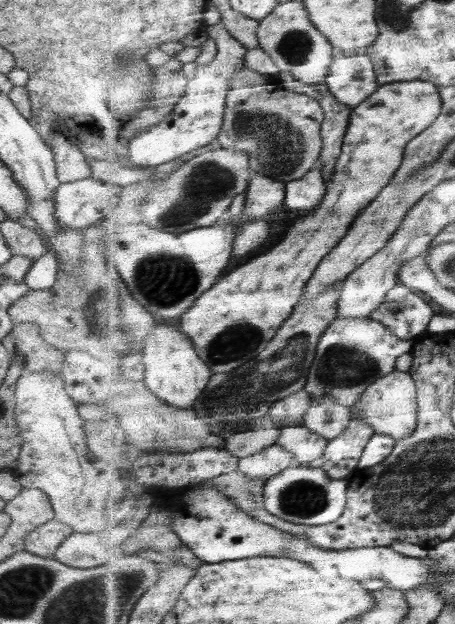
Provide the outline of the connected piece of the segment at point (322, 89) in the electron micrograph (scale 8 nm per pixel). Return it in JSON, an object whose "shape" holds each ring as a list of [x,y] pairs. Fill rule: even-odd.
{"shape":[[[294,79],[285,82],[283,87],[300,94],[307,94],[320,100],[323,104],[327,118],[323,123],[325,144],[320,159],[325,163],[325,178],[330,181],[336,171],[340,156],[343,154],[354,108],[340,103],[339,99],[336,99],[336,96],[332,94],[332,89],[326,81],[310,85],[310,83]]]}

